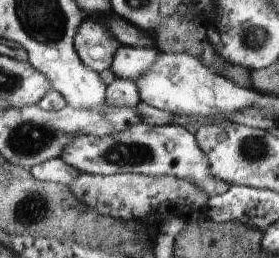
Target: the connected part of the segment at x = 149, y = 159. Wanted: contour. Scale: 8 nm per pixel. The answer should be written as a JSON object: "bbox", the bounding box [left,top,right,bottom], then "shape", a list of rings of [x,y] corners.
{"bbox":[61,123,232,198],"shape":[[[139,123],[126,131],[105,136],[76,136],[61,153],[67,164],[82,173],[116,175],[139,173],[151,176],[173,175],[199,184],[209,198],[225,194],[232,186],[217,178],[210,169],[209,157],[203,152],[197,137],[182,125],[148,125]]]}

